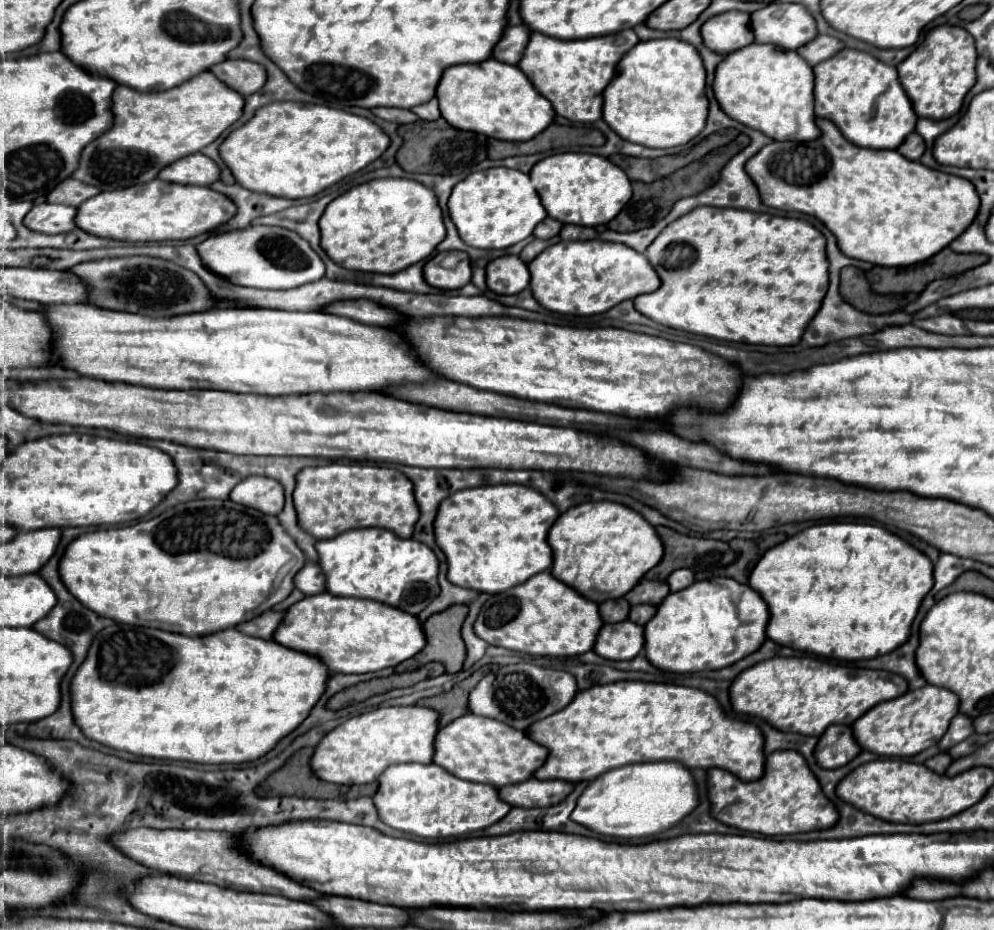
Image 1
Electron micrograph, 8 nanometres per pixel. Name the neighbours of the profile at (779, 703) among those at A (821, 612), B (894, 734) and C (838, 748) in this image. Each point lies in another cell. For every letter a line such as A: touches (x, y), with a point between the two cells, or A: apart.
A: touches (828, 659)
B: touches (878, 703)
C: touches (834, 723)

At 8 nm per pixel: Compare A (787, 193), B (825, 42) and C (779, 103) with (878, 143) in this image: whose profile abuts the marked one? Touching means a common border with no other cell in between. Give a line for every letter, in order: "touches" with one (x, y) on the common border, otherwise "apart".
A: touches (837, 128)
B: touches (829, 57)
C: touches (813, 92)

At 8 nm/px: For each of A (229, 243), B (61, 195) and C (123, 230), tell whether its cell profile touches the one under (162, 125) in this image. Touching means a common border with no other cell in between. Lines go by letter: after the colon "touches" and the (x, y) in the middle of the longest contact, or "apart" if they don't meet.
A: apart
B: touches (86, 182)
C: touches (129, 185)

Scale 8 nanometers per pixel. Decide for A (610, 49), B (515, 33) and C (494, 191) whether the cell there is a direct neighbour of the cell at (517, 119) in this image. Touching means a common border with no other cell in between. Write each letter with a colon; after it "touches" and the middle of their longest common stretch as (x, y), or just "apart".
A: touches (536, 89)
B: touches (503, 61)
C: apart

